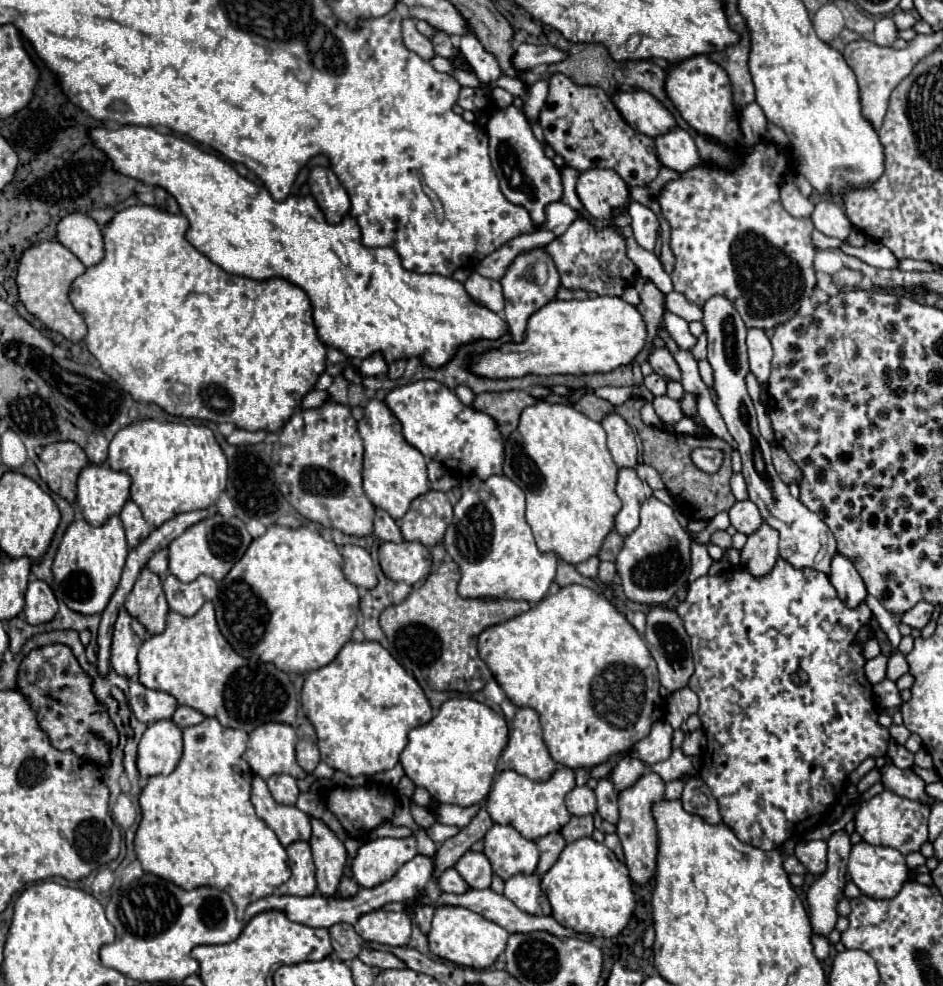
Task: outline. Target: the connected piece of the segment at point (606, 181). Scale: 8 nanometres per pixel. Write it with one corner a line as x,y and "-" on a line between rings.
593,168
581,172
577,194
595,220
613,220
615,210
625,210
629,206
629,186
615,170

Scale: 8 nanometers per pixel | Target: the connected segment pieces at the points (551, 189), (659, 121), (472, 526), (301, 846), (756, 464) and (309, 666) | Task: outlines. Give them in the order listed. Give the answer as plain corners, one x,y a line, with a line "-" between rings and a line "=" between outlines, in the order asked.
515,106
497,108
497,112
491,112
487,120
487,138
489,138
491,164
499,178
501,192
511,202
525,206
537,226
543,224
545,222
543,208
549,202
561,200
561,176
559,176
559,168
555,166
555,162
545,156
543,146
533,136
529,120
=
645,90
617,92
613,96
613,102
625,122
629,122
629,126
633,126
645,136
655,138
667,134
677,126
673,114
=
469,476
461,482
461,500
445,534
445,550
461,570
459,596
463,598
509,598
539,602
545,598
559,558
539,552
525,520
525,494
505,476
479,480
=
295,842
287,846
287,854
289,854
291,878
279,886
279,892
295,896
313,896
317,890
317,882
315,882
315,864
309,844
=
713,296
703,306
703,324
707,334
707,362
713,368
713,390
717,394
715,406
719,408
729,434
737,442
737,450
743,458
743,476
749,488
749,500
757,504
765,524
779,532
779,556
795,568
813,568
817,572
829,574
831,560
837,554
837,544
825,522
805,508
797,498
791,496
787,484
779,478
771,462
771,446
765,442
757,430
755,406
745,386
745,376
749,374
747,346
745,346
745,324
737,314
733,302
721,296
=
277,524
269,526
265,536
255,538
251,542
251,546
243,554
243,558
231,568
231,572
219,584
219,594
213,600
213,606
215,606
215,616
217,616
217,624
219,624
221,634
231,644
231,648
237,654
241,654
243,658
259,658
261,662
271,662
279,670
285,670
287,674
291,674
291,672
307,674
307,672
313,672
313,670
325,666
325,662
331,662
337,656
337,650
341,650
341,646
351,640
351,632
357,626
357,614
359,614
359,594
357,594
357,588
343,576
341,564
343,564
343,558
341,558
337,546
331,540
325,540
317,530
309,530
307,526
303,526
299,530
283,528
283,526
277,526

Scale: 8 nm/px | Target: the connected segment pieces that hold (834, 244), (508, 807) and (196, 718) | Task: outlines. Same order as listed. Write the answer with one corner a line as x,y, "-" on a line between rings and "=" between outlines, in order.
815,230
815,232
813,232
813,244
815,244
817,248
839,248
843,242
845,242
845,240
825,236
825,234
821,234
819,230
=
563,768
553,774
549,782
533,782
513,770
505,770
497,776
493,790
487,798
487,812
497,824
513,826
523,838
537,840
545,834
559,832
571,816
565,814
565,794
575,788
573,770
=
179,706
175,710
175,714
171,716
171,720
179,726
179,728
187,728
187,726
193,726
197,722
201,722
205,716
193,708
187,708
187,706

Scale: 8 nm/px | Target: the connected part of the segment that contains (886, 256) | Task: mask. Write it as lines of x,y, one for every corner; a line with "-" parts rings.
867,242
861,248
853,248
849,244
843,244
841,250
851,254
851,256
857,256
863,262
867,262
871,266
877,266
877,268
899,268
897,256
887,246
883,246
881,242

